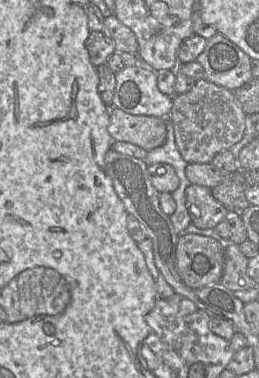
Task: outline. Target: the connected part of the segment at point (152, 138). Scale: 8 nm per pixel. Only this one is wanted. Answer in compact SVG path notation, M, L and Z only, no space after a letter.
M111 107L109 134L113 141L129 142L149 152L165 143L166 118L133 115Z

